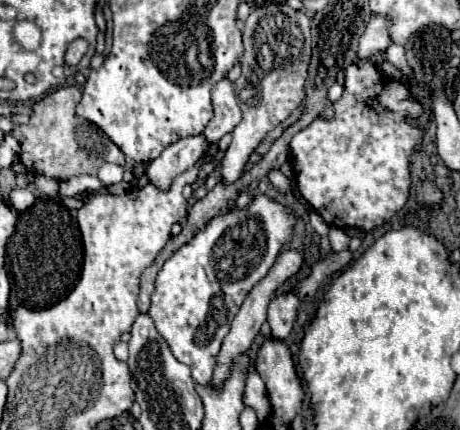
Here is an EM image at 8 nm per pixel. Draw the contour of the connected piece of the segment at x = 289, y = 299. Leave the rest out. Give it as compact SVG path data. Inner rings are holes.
M285 293L271 299L267 311L267 323L271 325L271 335L275 339L289 337L297 317L297 309L299 309L299 299L293 293Z

